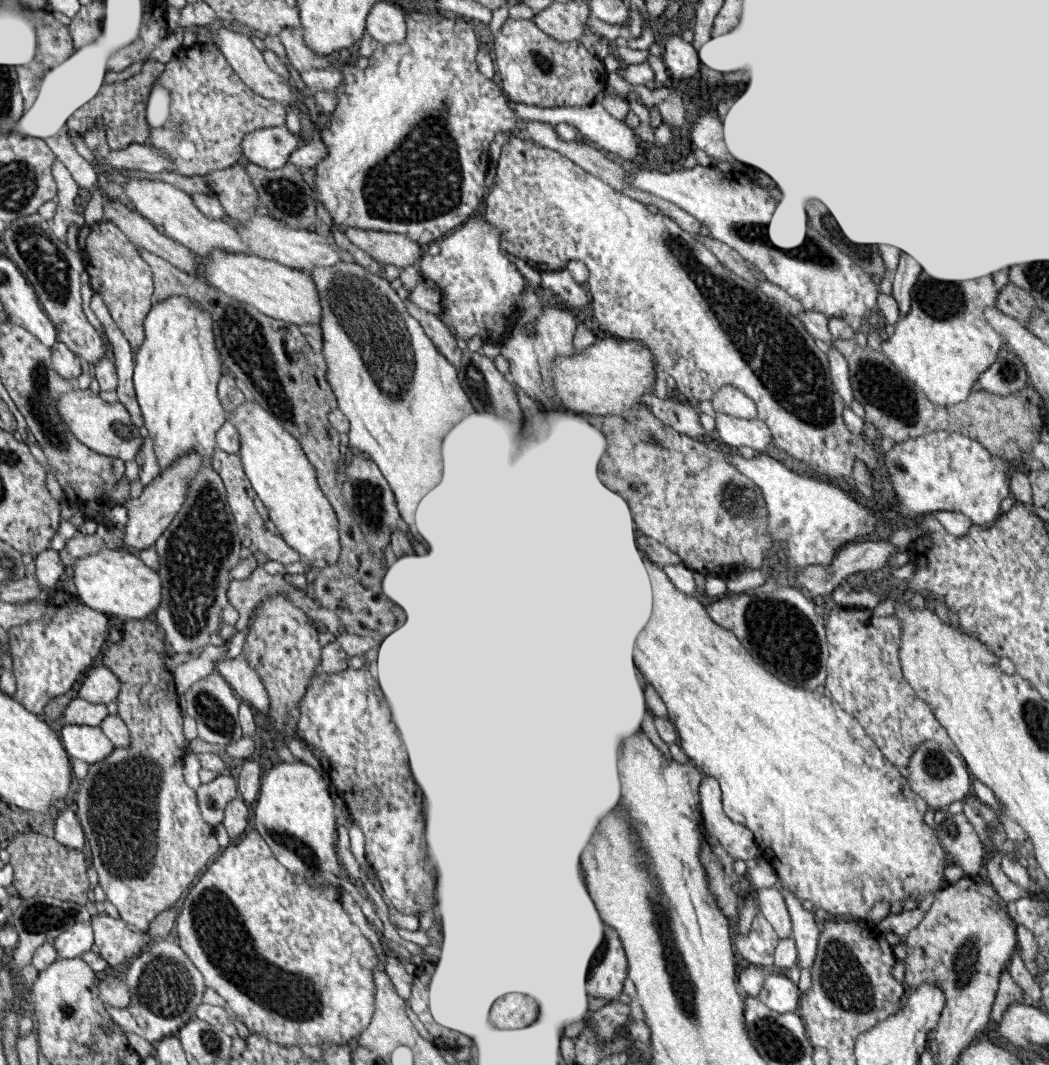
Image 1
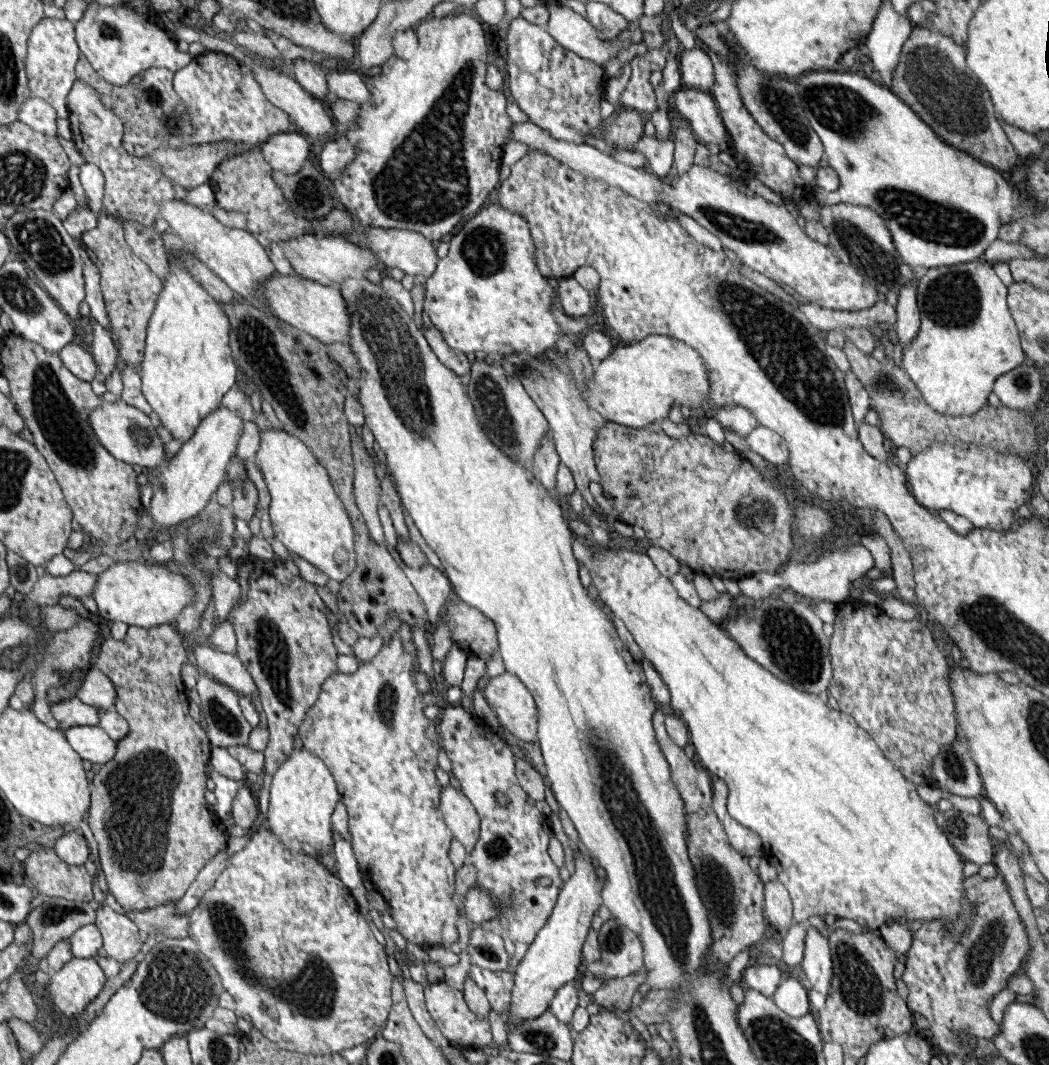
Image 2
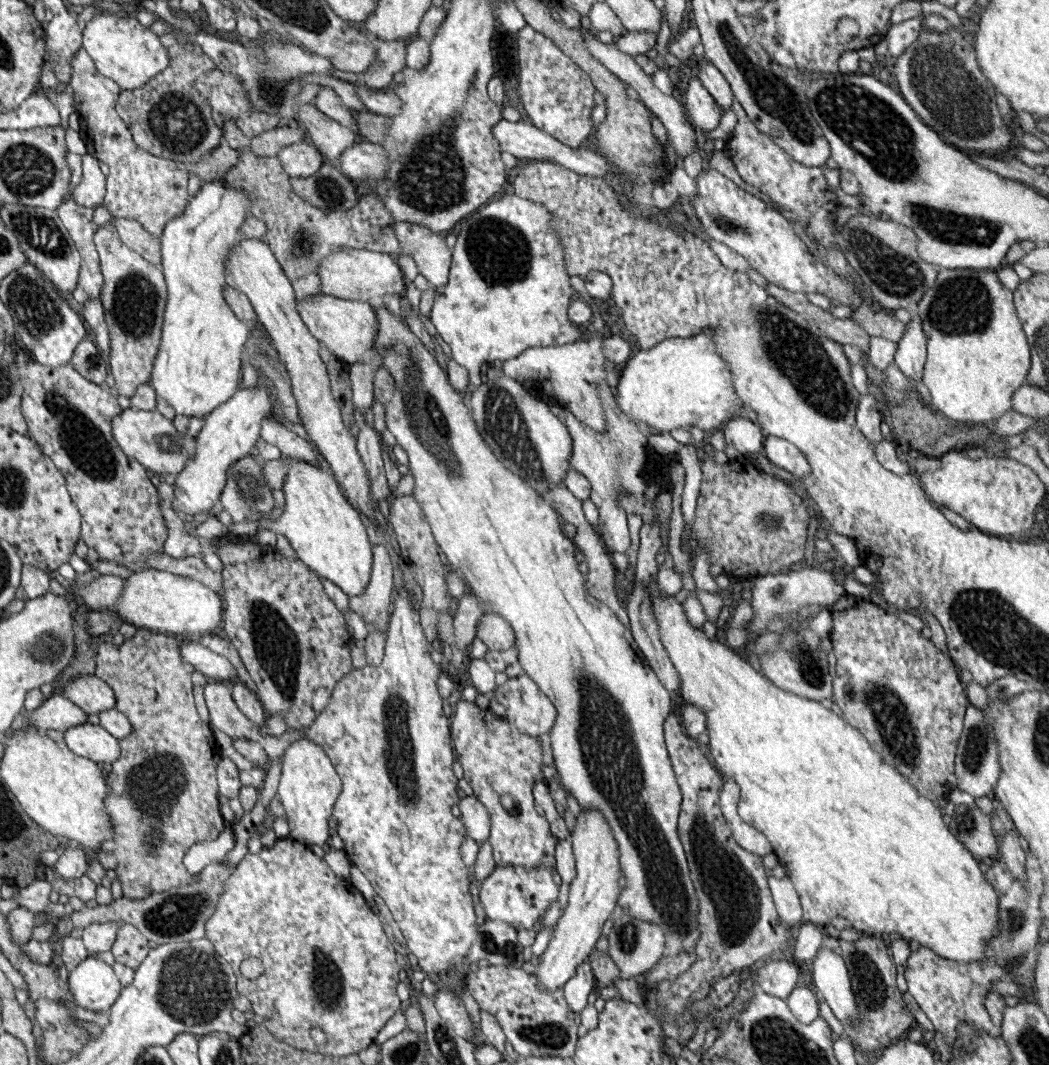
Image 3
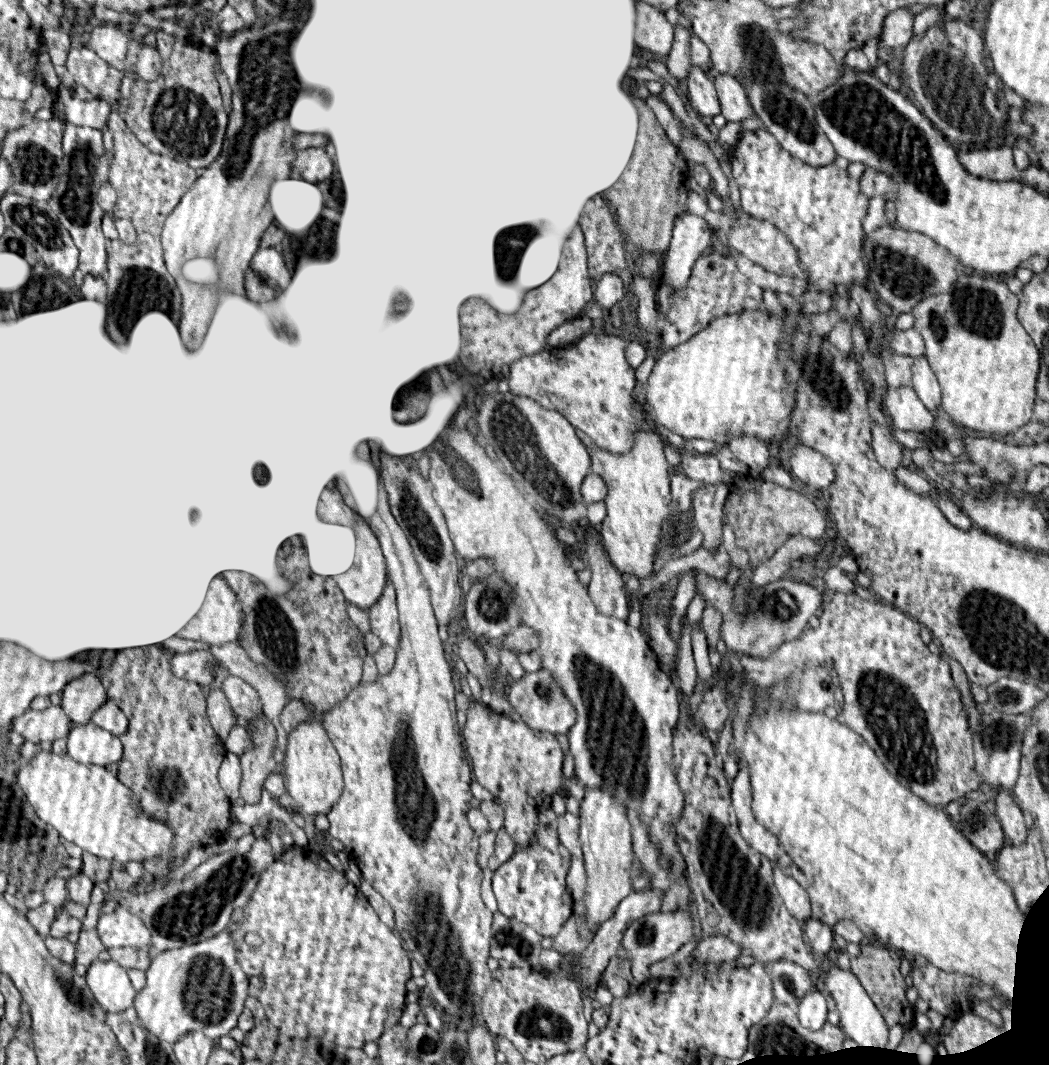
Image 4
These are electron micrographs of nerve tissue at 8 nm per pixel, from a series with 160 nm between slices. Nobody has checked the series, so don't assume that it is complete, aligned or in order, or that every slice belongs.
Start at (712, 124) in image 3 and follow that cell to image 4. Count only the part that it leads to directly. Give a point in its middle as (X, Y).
(702, 95)

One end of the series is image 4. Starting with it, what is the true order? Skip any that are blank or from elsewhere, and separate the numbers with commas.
4, 3, 2, 1

